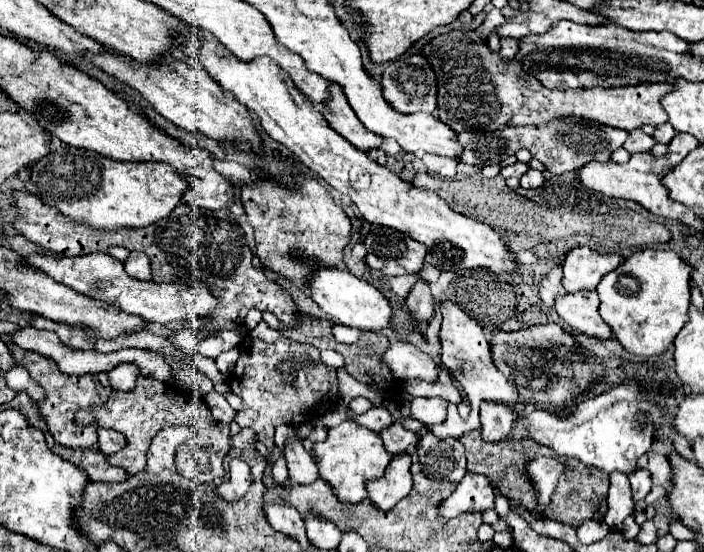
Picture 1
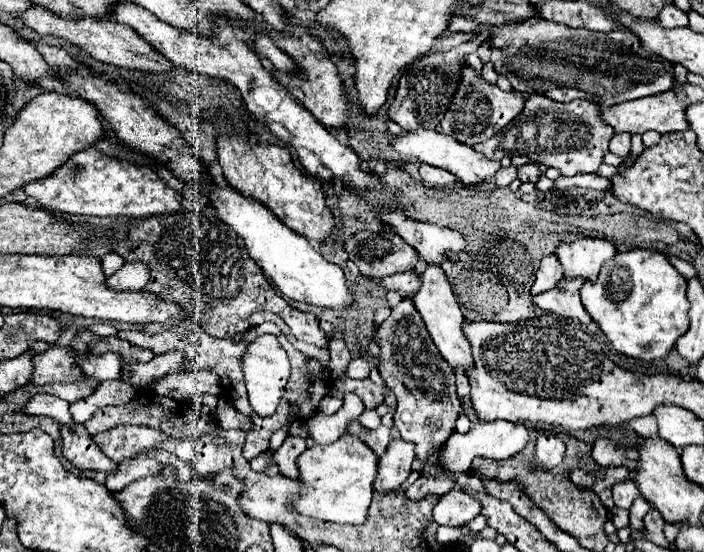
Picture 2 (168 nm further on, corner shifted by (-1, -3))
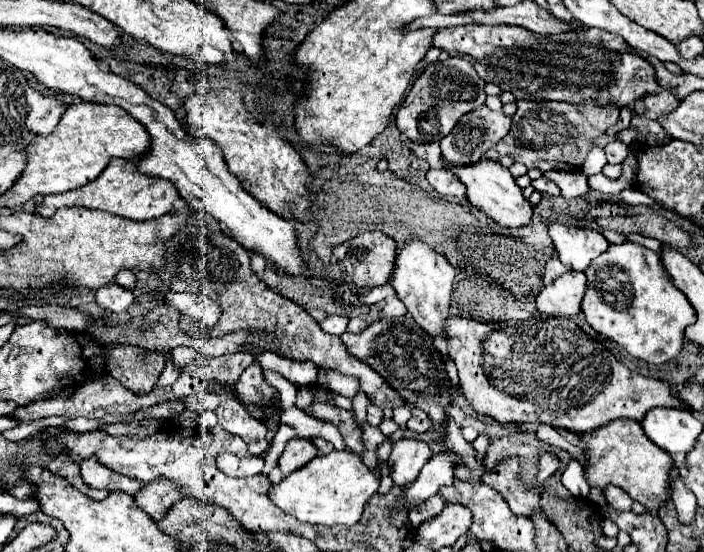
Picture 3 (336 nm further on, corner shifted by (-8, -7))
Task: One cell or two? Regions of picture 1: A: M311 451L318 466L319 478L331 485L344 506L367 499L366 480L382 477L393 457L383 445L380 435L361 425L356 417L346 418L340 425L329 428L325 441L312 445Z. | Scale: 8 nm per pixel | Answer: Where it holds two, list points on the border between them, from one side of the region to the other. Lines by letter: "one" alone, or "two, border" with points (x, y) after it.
A: one

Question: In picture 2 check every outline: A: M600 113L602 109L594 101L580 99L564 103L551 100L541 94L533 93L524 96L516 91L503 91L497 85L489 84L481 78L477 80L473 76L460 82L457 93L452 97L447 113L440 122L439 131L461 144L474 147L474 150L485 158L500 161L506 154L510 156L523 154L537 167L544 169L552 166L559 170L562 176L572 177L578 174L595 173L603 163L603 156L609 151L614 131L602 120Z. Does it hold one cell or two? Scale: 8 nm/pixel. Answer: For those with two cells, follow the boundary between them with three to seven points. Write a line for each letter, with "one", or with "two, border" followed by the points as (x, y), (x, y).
A: two, border (525, 96), (521, 111), (491, 137), (480, 141), (474, 147)

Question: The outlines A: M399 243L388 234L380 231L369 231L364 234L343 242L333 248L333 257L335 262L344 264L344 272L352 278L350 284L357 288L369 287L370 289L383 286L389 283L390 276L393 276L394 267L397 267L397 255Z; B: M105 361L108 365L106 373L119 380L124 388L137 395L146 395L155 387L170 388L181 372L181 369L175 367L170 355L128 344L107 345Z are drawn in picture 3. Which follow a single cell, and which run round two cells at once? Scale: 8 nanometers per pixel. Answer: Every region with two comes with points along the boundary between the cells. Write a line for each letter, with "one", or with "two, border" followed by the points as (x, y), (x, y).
A: one
B: two, border (167, 355), (166, 363), (157, 377), (155, 386)

